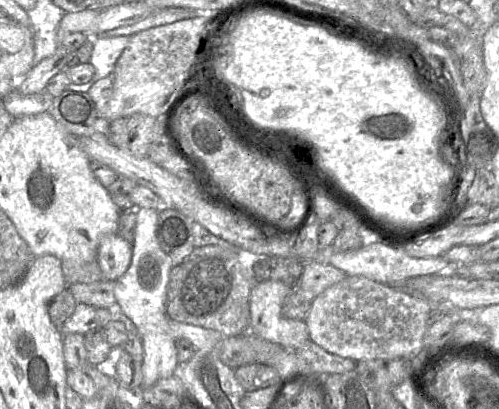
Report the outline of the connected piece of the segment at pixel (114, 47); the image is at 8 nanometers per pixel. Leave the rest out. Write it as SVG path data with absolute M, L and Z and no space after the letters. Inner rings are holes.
M132 36L92 37L93 50L90 63L95 68L92 79L83 85L71 84L66 90L88 93L90 88L100 79L114 73L115 65L128 46Z

